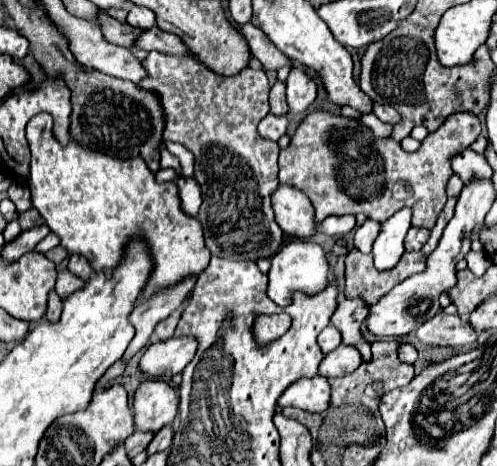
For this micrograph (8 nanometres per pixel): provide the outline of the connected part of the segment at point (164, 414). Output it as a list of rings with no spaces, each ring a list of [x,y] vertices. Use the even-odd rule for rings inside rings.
[[[144,380],[134,392],[134,424],[138,430],[158,432],[178,412],[178,392],[164,380]]]

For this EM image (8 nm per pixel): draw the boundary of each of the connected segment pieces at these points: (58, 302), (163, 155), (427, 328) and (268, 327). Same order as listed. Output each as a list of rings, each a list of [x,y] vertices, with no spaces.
[[[52,290],[48,296],[48,310],[46,310],[46,320],[58,320],[62,312],[62,298],[56,296],[56,292]]]
[[[160,144],[160,166],[161,168],[174,168],[178,178],[182,176],[179,160],[172,155],[164,144]]]
[[[440,312],[416,330],[416,338],[426,346],[466,346],[476,342],[478,334],[472,324],[458,314],[448,316]]]
[[[274,314],[274,316],[258,316],[254,324],[254,336],[256,342],[268,344],[270,340],[280,338],[290,328],[290,316],[288,314]]]

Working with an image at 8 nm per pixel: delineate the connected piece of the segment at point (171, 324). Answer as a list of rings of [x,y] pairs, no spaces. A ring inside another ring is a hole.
[[[182,306],[178,308],[178,310],[174,310],[166,320],[162,320],[158,326],[156,326],[156,330],[154,330],[154,336],[158,338],[158,340],[168,340],[168,338],[172,338],[174,336],[174,330],[176,330],[176,324],[178,324],[178,320],[180,320],[180,316],[182,316]]]

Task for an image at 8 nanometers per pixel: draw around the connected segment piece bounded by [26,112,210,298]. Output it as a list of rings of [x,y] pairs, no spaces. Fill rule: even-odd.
[[[48,112],[38,114],[36,118],[28,122],[26,138],[32,152],[30,176],[28,176],[32,204],[40,212],[40,216],[46,220],[46,226],[56,236],[60,236],[60,244],[70,254],[86,256],[90,266],[98,272],[102,268],[112,268],[122,258],[124,244],[128,242],[130,236],[144,236],[148,246],[152,248],[152,258],[154,258],[152,276],[142,292],[144,298],[152,296],[160,288],[166,288],[166,286],[176,284],[178,280],[184,280],[188,274],[200,274],[208,266],[210,252],[204,244],[200,222],[198,218],[188,216],[180,208],[176,182],[158,184],[154,174],[148,170],[148,166],[140,158],[120,160],[120,158],[104,156],[102,152],[96,152],[92,148],[82,148],[82,144],[76,144],[74,140],[62,146],[52,132],[52,116]]]

